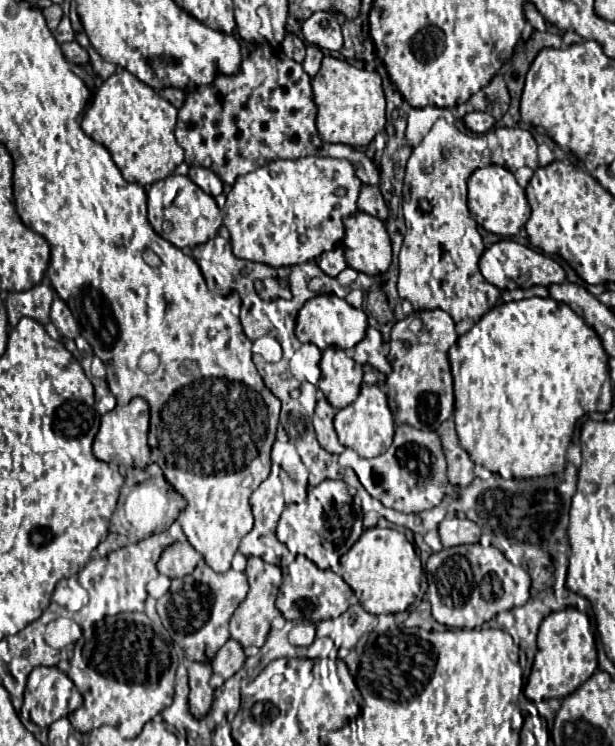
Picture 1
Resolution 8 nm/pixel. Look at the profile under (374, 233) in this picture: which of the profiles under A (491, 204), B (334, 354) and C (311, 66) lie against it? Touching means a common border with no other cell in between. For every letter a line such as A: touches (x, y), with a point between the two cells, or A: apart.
A: apart
B: apart
C: apart

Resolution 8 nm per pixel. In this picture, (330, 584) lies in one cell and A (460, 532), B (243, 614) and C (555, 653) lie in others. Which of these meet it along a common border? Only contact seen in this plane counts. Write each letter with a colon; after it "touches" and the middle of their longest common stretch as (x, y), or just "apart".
A: apart
B: touches (276, 598)
C: apart

